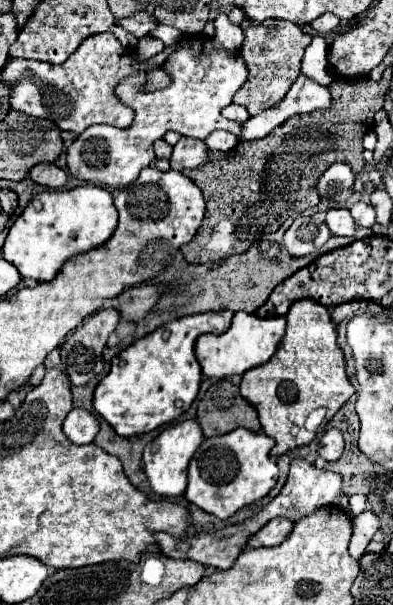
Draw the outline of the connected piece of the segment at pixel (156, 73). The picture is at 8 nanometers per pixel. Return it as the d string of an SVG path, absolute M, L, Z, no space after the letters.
M152 68L152 70L146 70L146 74L150 76L148 80L148 88L150 90L156 90L156 88L166 88L170 84L168 76L160 70L160 68Z

